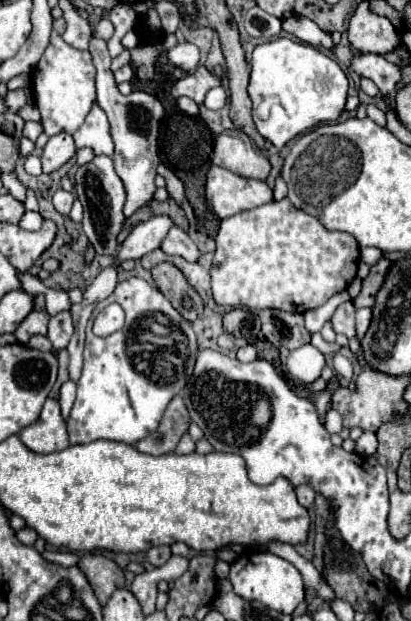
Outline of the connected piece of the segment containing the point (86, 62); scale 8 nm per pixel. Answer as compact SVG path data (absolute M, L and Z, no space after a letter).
M54 19L54 29L50 37L50 45L46 47L42 59L38 61L34 73L32 73L32 87L34 87L34 101L36 107L40 109L42 115L42 125L44 133L48 137L56 133L74 133L90 113L94 101L96 101L96 89L94 89L94 75L96 69L92 65L92 55L90 51L80 51L70 47L64 39L62 33L66 29L66 21Z

